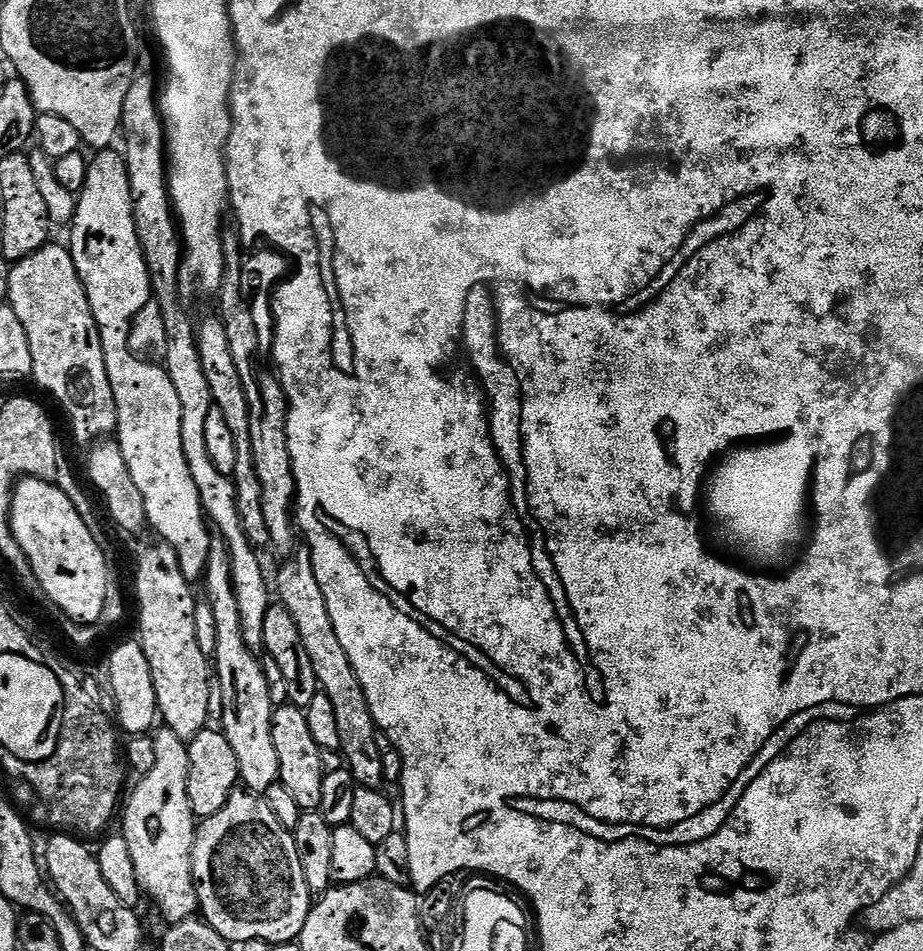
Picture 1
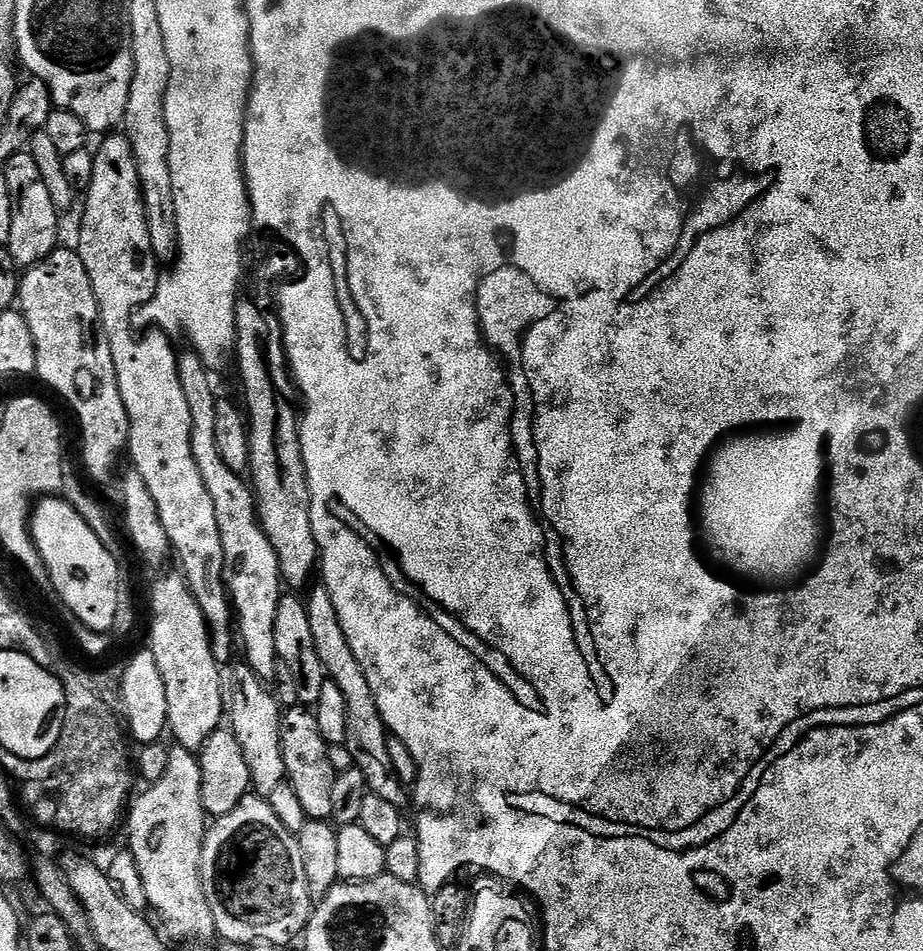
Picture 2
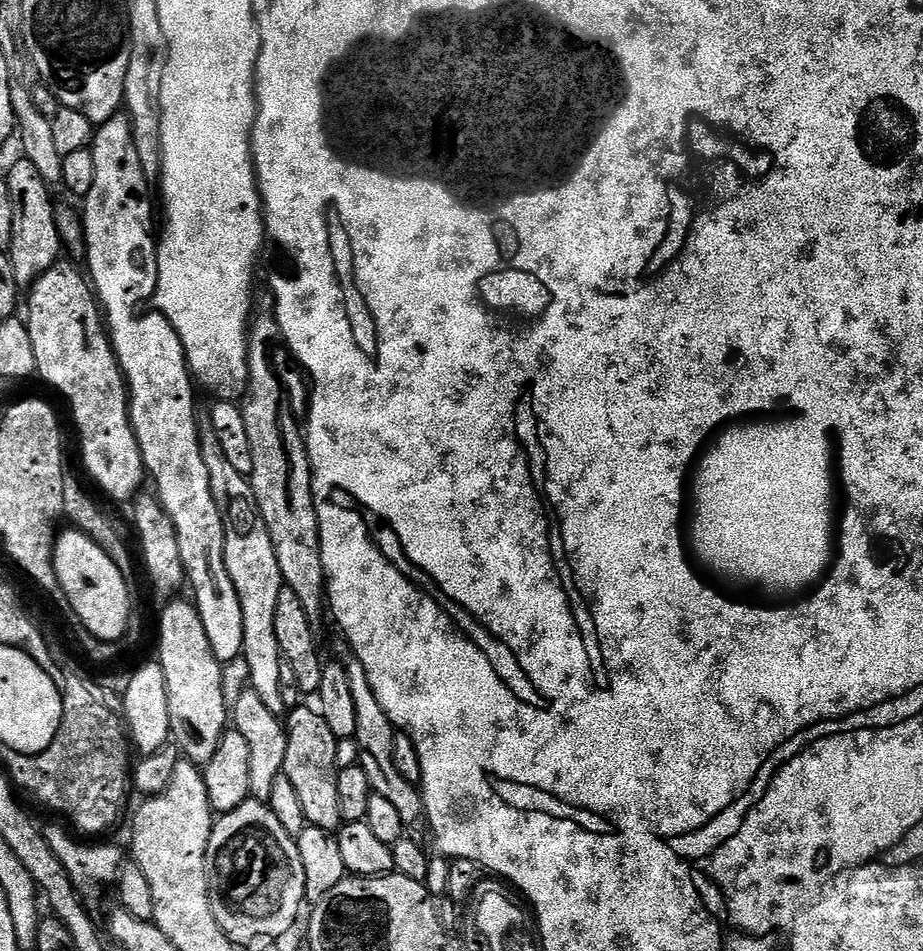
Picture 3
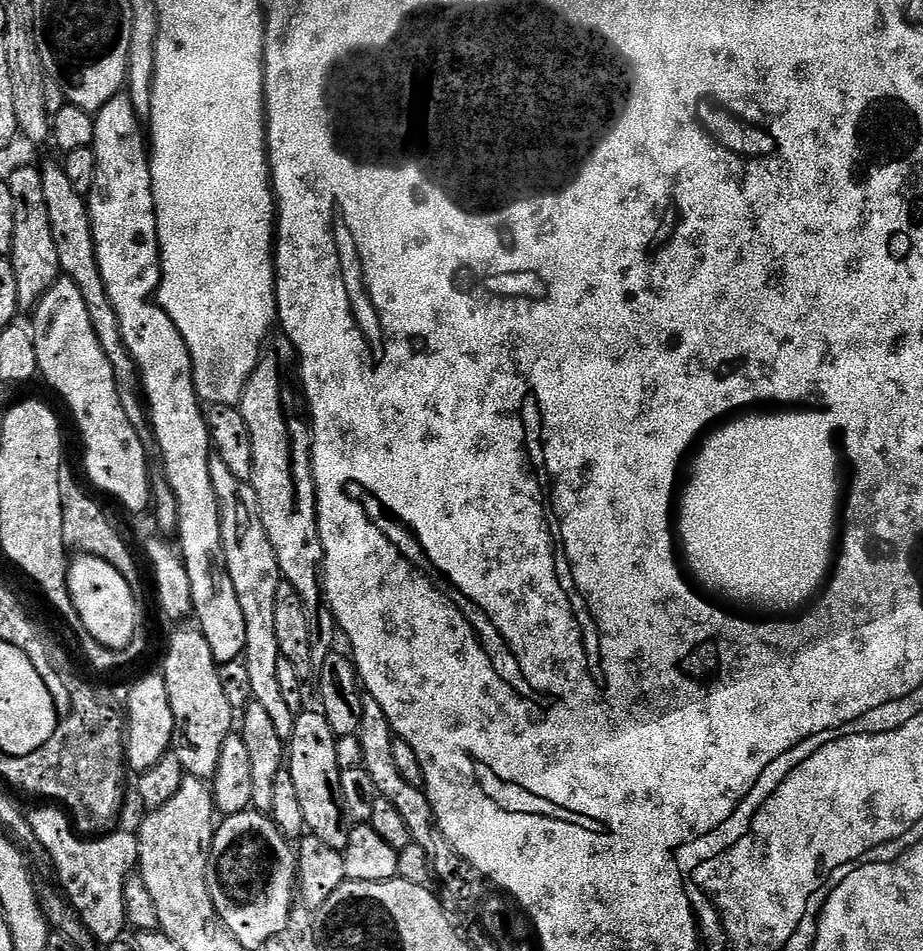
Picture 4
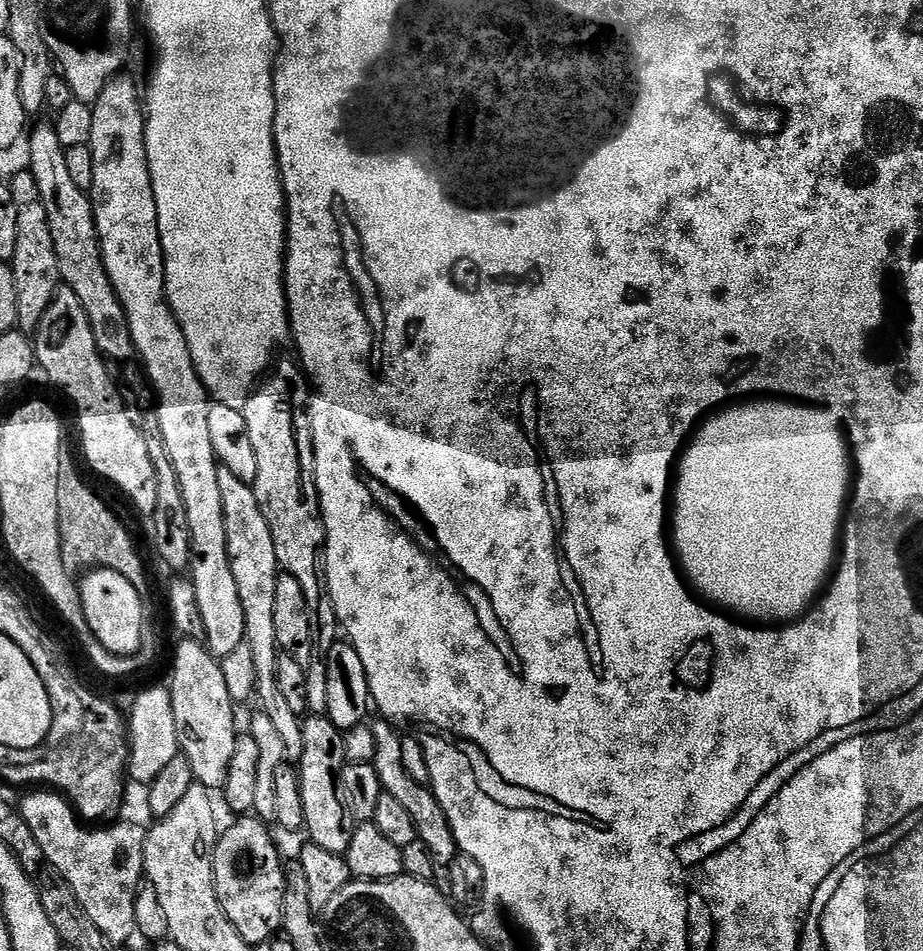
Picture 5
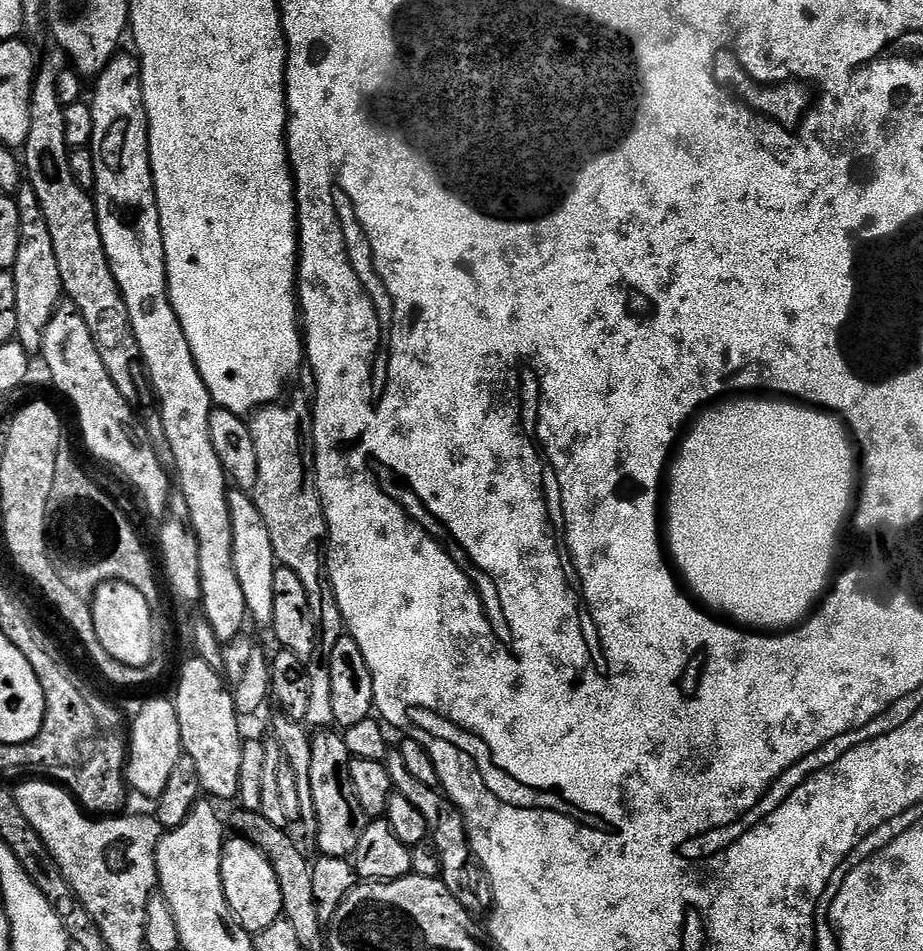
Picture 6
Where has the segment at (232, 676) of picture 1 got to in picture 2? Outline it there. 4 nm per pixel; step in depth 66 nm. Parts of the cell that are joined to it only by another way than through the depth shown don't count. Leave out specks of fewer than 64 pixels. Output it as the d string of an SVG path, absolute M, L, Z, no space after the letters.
M240 662L236 668L236 681L230 684L230 695L227 697L226 720L232 733L238 738L242 752L246 754L246 766L250 766L252 788L259 795L267 798L274 794L278 785L285 783L282 742L280 741L280 718L282 708L267 692L265 681L252 673L247 663Z

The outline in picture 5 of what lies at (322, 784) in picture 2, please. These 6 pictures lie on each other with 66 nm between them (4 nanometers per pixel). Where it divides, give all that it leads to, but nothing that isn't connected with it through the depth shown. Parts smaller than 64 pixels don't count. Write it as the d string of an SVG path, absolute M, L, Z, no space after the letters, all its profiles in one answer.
M309 715L302 723L302 758L298 762L304 828L311 843L339 856L347 853L354 831L352 812L344 801L340 789L342 786L340 775L345 763L344 733L338 726L334 726L334 722L328 720L327 715Z

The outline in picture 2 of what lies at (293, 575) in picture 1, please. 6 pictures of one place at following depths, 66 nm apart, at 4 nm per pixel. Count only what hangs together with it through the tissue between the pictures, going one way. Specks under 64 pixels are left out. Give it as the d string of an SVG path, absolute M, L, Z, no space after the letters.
M323 586L314 588L306 596L310 630L314 634L314 647L318 649L318 658L322 658L327 679L334 681L346 698L346 738L343 744L350 750L355 768L362 770L369 793L390 802L390 806L403 809L407 800L409 803L410 796L404 793L407 792L405 785L401 784L394 770L394 762L390 762L390 733L384 725L382 714L378 714L378 702L374 702L370 682L366 682L366 674L362 674L362 666L358 666L358 658L354 658L350 642L346 642L346 634L342 634L342 626L338 622L338 614L328 589Z

